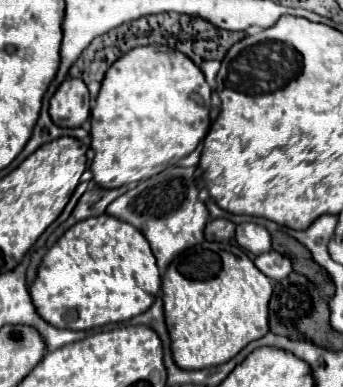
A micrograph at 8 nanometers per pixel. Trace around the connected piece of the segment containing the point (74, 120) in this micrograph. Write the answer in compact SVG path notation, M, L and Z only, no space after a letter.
M64 80L50 98L50 118L60 128L78 128L90 118L90 94L82 80Z

